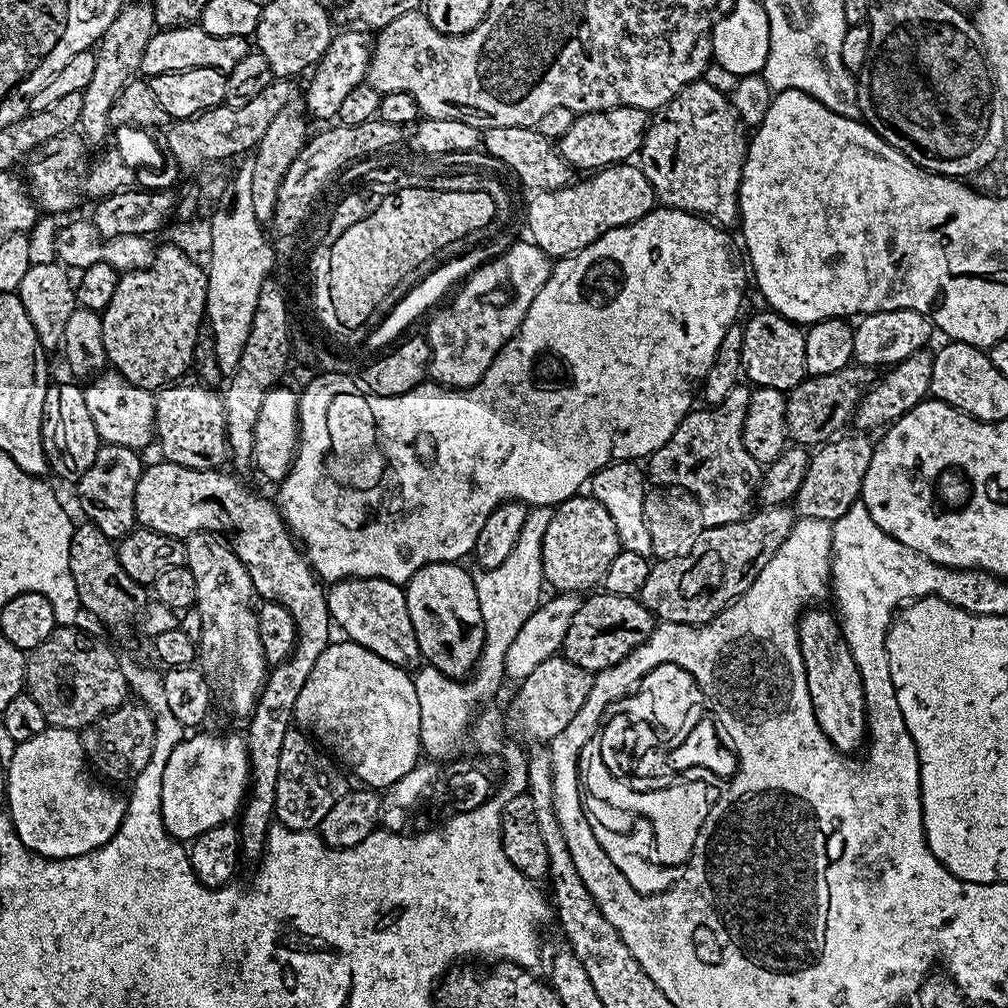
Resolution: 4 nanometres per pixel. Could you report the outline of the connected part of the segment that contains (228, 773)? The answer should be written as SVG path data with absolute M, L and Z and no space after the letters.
M197 731L195 734L185 735L178 746L174 746L174 750L170 754L170 758L166 758L166 766L162 770L162 822L166 826L166 830L174 837L175 840L181 842L191 842L195 840L198 834L202 834L206 830L210 830L219 824L229 823L239 813L245 799L246 793L250 788L250 773L248 770L248 746L243 735L240 736L219 736L216 732Z

